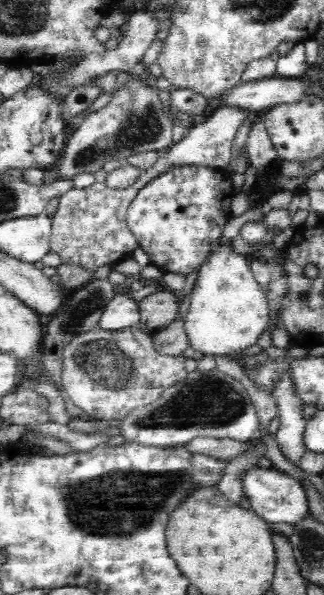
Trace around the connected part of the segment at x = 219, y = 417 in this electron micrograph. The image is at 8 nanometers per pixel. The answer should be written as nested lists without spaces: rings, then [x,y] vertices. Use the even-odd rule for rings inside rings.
[[[214,370],[210,373],[192,371],[182,381],[168,387],[158,399],[151,401],[148,405],[132,409],[120,423],[120,435],[124,441],[138,442],[146,447],[169,448],[177,445],[187,445],[198,437],[224,439],[230,438],[241,442],[250,441],[259,434],[259,419],[252,399],[246,391],[246,387],[236,381],[234,377]]]

